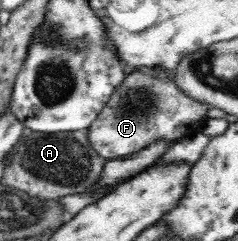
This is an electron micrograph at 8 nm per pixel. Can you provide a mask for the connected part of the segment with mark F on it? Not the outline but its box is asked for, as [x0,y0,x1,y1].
[88,69,208,161]

